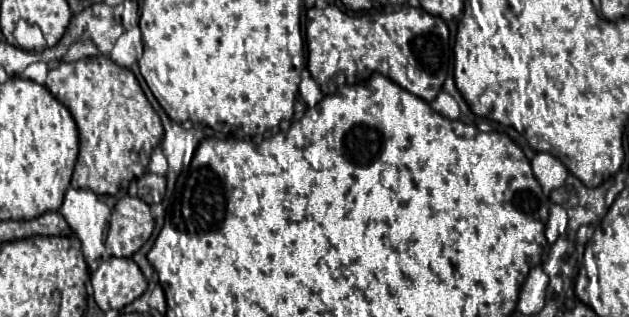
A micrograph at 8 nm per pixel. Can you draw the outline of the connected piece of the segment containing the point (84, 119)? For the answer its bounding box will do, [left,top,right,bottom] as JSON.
[45,55,163,195]

